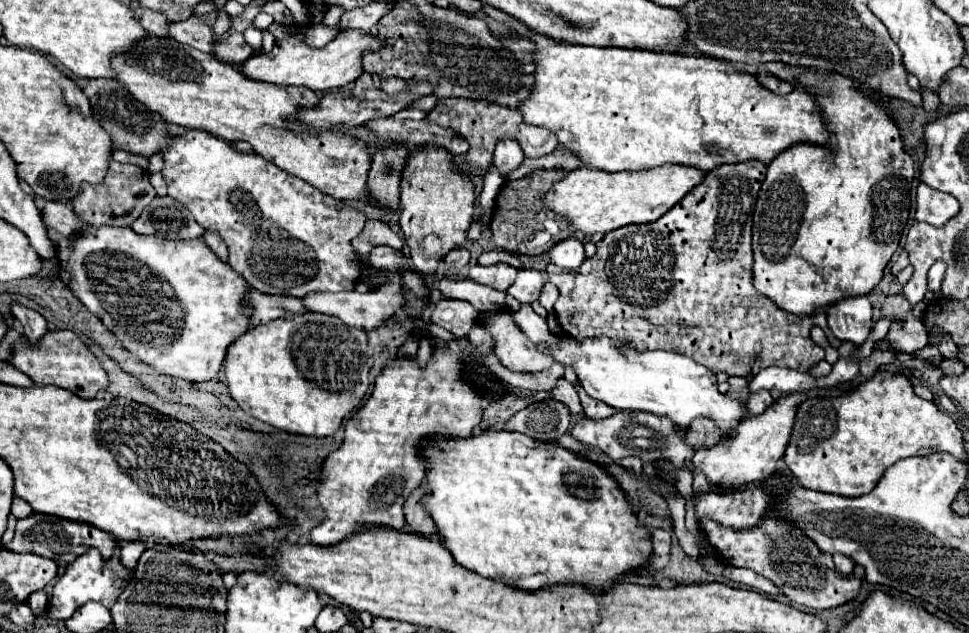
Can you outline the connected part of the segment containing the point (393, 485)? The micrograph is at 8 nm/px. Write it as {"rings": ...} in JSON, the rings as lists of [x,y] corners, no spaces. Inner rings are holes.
{"rings":[[[476,325],[466,335],[476,349],[462,349],[456,343],[438,343],[436,351],[426,369],[418,367],[414,359],[396,359],[386,365],[386,369],[376,379],[374,391],[368,401],[348,419],[344,441],[338,451],[330,453],[322,467],[316,485],[318,499],[324,507],[324,521],[312,529],[310,541],[316,545],[334,545],[356,531],[360,525],[384,525],[392,529],[402,529],[406,525],[402,505],[406,497],[422,483],[424,463],[418,457],[422,439],[428,437],[470,437],[482,419],[482,407],[478,403],[472,387],[462,379],[462,361],[466,357],[476,357],[492,349],[492,337]]]}

